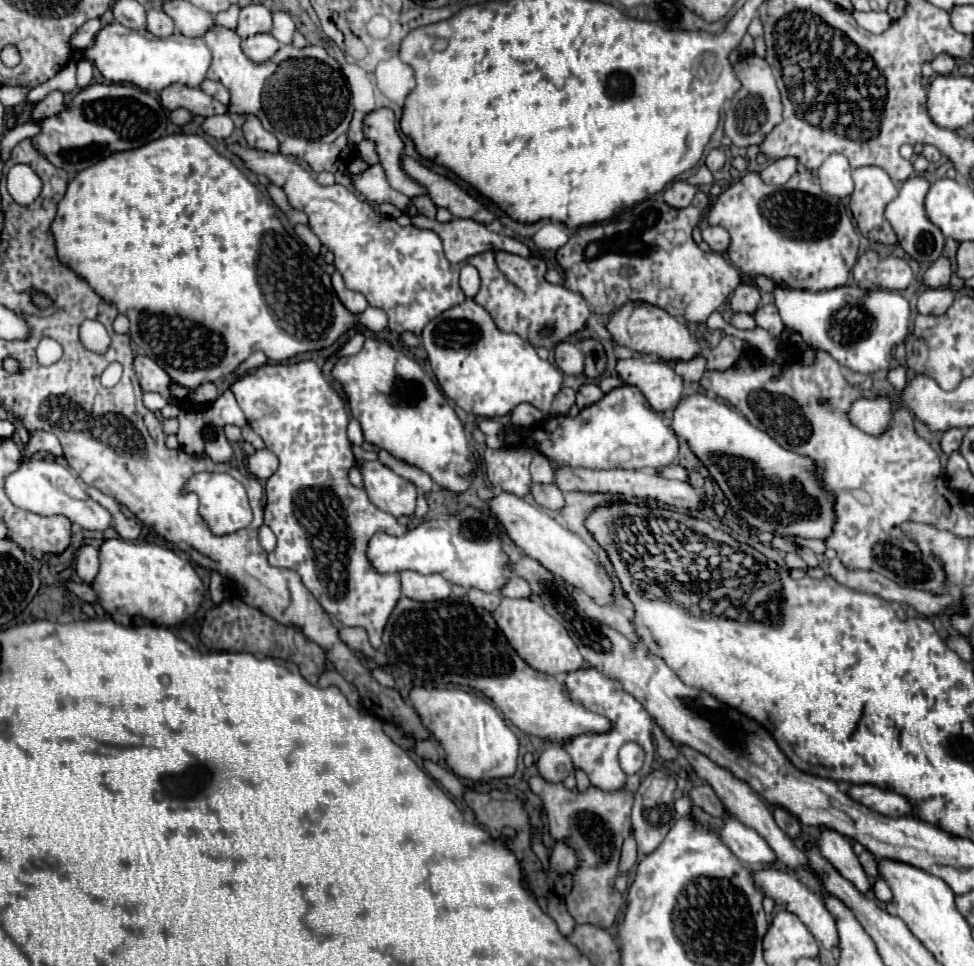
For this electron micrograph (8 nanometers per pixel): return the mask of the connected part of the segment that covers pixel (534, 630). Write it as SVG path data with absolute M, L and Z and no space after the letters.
M504 597L502 603L492 611L492 615L498 627L502 629L502 633L508 637L508 643L528 665L532 665L532 669L548 675L560 675L560 673L578 671L584 665L584 659L576 643L570 639L568 631L560 625L560 621L548 615L538 601Z

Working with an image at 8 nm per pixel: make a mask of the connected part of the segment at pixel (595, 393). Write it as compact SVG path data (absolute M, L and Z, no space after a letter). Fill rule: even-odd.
M586 383L586 385L582 385L580 391L576 393L576 405L578 405L578 409L582 409L582 407L586 407L586 405L596 403L602 395L604 395L604 391L602 391L596 383Z

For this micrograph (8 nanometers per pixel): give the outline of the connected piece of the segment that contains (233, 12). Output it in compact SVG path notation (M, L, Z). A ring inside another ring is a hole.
M232 5L228 11L218 13L218 15L216 15L216 21L218 21L220 25L228 27L228 29L234 29L234 27L236 27L236 17L238 17L238 11L240 11L240 7L238 7L238 5Z

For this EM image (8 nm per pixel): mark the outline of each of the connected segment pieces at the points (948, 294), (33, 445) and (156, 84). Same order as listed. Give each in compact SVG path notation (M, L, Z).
M948 287L946 289L926 289L924 293L918 297L918 313L924 313L924 315L946 313L948 305L952 305L954 301L954 293Z
M28 431L30 433L30 441L24 445L24 461L32 461L40 451L48 451L56 457L62 455L62 447L56 439L54 433L48 433L48 431Z
M110 23L100 29L94 43L84 49L84 59L94 63L104 79L112 83L132 83L148 93L160 93L172 83L200 87L206 79L212 63L212 53L200 37L184 37L172 33L168 37L156 37L148 29L128 29L120 23Z

